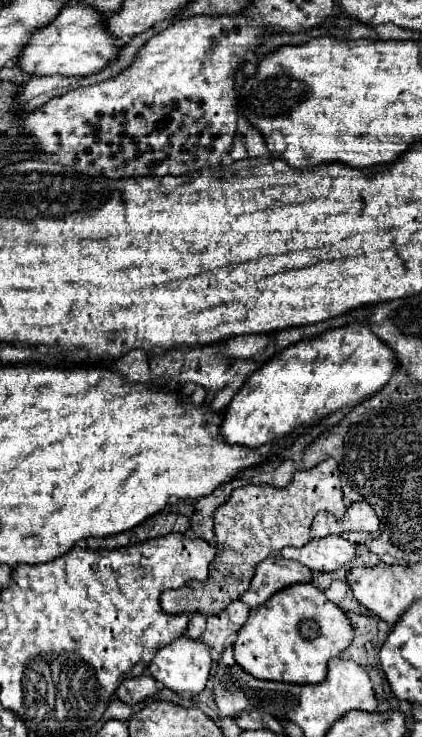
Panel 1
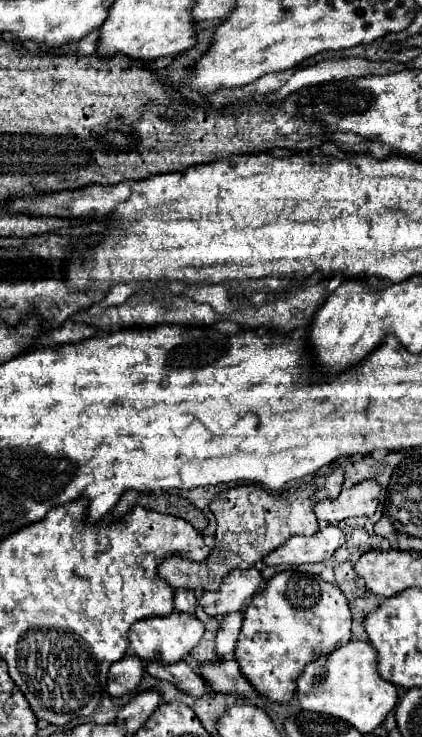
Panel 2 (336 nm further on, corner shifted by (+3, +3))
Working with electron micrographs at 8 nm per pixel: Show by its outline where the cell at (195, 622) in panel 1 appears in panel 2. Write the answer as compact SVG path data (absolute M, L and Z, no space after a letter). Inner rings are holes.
M176 590L174 610L176 612L194 614L194 610L196 610L196 596L194 596L194 592L192 590Z

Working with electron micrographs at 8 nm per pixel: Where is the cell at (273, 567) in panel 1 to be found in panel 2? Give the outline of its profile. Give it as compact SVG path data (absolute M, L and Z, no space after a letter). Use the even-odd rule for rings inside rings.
M258 568L248 570L232 570L220 590L204 592L200 598L200 606L210 616L226 616L230 612L242 612L250 598L266 584L262 572Z

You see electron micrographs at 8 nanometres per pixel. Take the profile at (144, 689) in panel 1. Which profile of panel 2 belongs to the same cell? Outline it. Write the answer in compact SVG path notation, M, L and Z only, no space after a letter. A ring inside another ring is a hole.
M126 656L114 662L108 672L108 692L112 696L124 696L132 692L140 684L144 670L146 670L144 662L136 656Z

